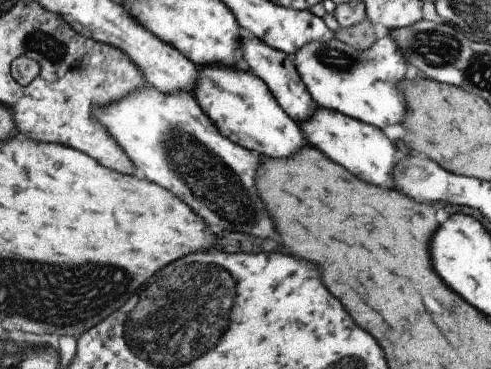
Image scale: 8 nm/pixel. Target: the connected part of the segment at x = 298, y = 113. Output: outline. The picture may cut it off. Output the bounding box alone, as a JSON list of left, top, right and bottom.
[240,34,317,121]

